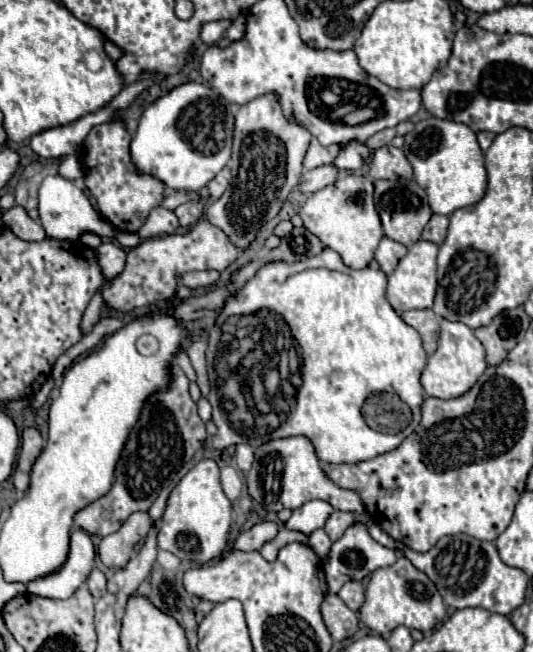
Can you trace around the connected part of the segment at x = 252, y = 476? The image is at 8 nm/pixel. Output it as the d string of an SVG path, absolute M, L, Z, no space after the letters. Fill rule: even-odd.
M290 436L282 440L270 440L256 448L254 466L248 474L248 494L264 506L264 510L280 512L280 508L300 508L308 500L326 500L334 510L366 514L360 496L352 490L336 486L320 468L312 442L306 436Z

